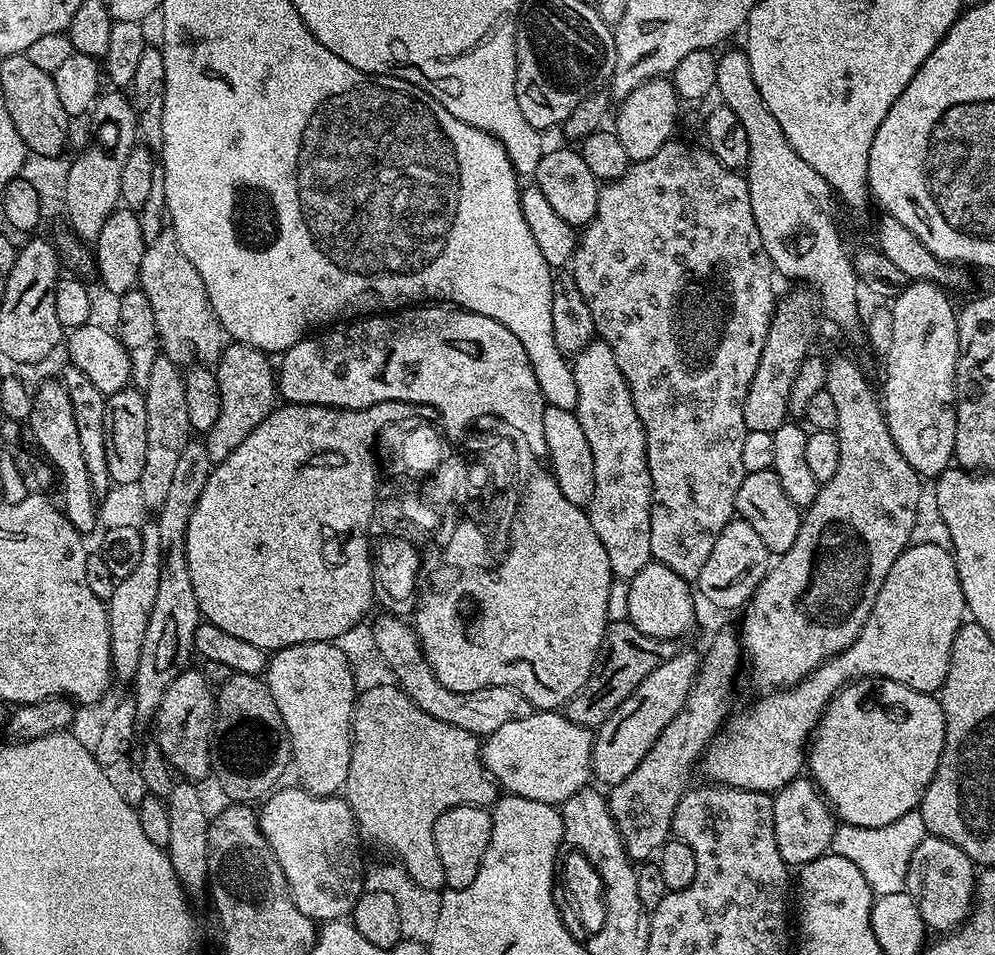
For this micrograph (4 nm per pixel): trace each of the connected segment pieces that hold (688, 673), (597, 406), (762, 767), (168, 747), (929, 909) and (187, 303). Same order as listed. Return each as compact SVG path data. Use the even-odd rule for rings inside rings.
M677 651L676 655L668 660L663 660L606 718L606 722L595 729L592 741L592 775L605 786L611 786L622 782L646 758L648 751L654 746L654 742L662 730L682 710L686 698L690 694L692 684L696 680L696 669L700 666L700 656L697 653Z
M593 338L571 361L578 386L576 417L594 454L594 498L586 509L598 542L606 546L613 577L631 580L638 570L653 563L650 550L652 479L646 454L646 434L634 410L630 386L614 362L614 350L605 340Z
M909 543L904 553L894 562L894 566L890 566L890 574L886 574L886 582L882 582L882 590L874 602L874 610L870 610L870 618L866 618L866 626L862 626L862 634L858 634L858 638L846 651L830 657L799 684L761 695L764 697L757 704L750 705L737 716L735 713L713 735L712 741L702 753L704 772L712 779L709 781L726 788L741 788L751 792L779 792L805 771L806 749L809 747L810 737L817 731L825 708L845 684L851 684L854 680L893 680L919 692L939 693L950 670L954 638L966 623L966 605L955 555L945 545L944 549L940 544L916 543Z
M182 671L174 682L170 682L170 690L166 690L154 717L154 742L159 745L173 773L179 774L185 781L201 782L209 779L212 771L212 741L218 727L216 692L203 671L192 671Z
M927 835L914 850L909 870L912 874L920 872L920 876L913 875L907 881L906 888L915 896L922 918L929 929L937 928L937 933L947 934L959 928L968 919L974 907L978 868L970 857L962 854L958 846L954 846L954 842Z
M165 230L158 233L153 240L151 237L142 254L138 288L150 300L159 343L172 360L192 360L188 362L195 362L200 366L212 366L219 361L226 343L225 337L208 304L206 286L202 286L202 276L198 274L198 270L194 270L190 258L182 254L175 232Z

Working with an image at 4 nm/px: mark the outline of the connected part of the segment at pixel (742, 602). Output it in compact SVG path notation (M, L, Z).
M733 518L722 530L722 534L718 534L718 539L714 542L714 550L710 550L710 558L706 558L706 566L702 566L694 584L698 592L700 587L701 594L714 607L740 610L752 599L769 567L770 553L766 542L758 538L750 522Z

